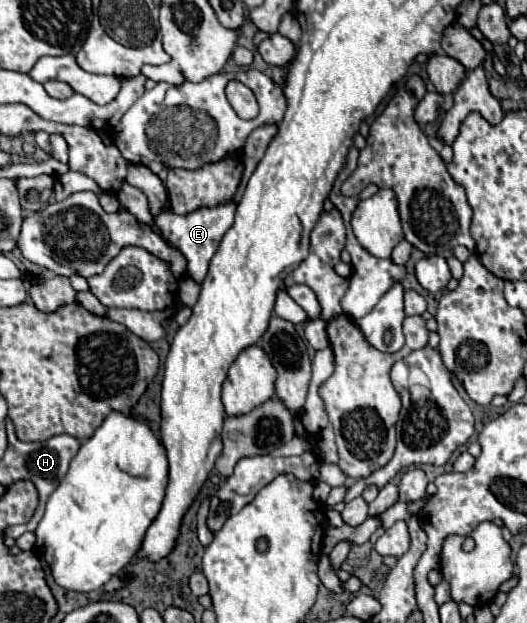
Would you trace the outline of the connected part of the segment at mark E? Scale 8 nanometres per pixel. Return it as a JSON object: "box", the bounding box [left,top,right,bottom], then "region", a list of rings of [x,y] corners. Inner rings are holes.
{"box":[154,202,236,284],"region":[[[228,202],[228,204],[216,206],[216,208],[200,208],[200,210],[192,212],[192,214],[186,214],[186,216],[178,216],[178,214],[174,214],[170,210],[164,210],[164,212],[160,212],[154,218],[154,224],[160,228],[162,236],[186,256],[186,260],[188,260],[188,274],[198,284],[202,284],[202,280],[206,278],[208,264],[210,264],[212,256],[218,250],[222,236],[230,230],[230,226],[234,222],[234,214],[236,214],[234,206],[236,206],[234,202]]]}

